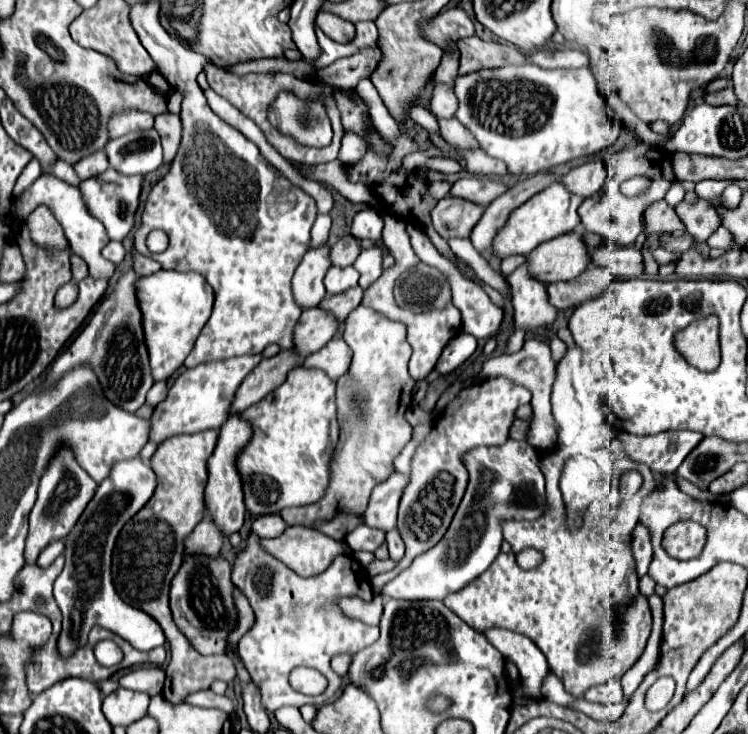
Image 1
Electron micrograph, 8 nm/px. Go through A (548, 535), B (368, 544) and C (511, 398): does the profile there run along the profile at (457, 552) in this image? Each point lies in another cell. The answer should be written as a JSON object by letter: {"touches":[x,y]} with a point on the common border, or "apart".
{"A":{"touches":[546,507]},"B":"apart","C":{"touches":[458,504]}}

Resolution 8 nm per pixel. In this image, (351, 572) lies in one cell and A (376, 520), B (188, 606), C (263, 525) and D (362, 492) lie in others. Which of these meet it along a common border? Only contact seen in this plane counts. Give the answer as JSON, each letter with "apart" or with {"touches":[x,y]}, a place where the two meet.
{"A":"apart","B":{"touches":[231,576]},"C":{"touches":[256,534]},"D":"apart"}

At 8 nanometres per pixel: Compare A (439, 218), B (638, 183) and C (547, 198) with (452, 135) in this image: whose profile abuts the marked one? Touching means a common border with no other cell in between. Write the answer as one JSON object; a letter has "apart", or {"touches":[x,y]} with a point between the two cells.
{"A":"apart","B":"apart","C":"apart"}

